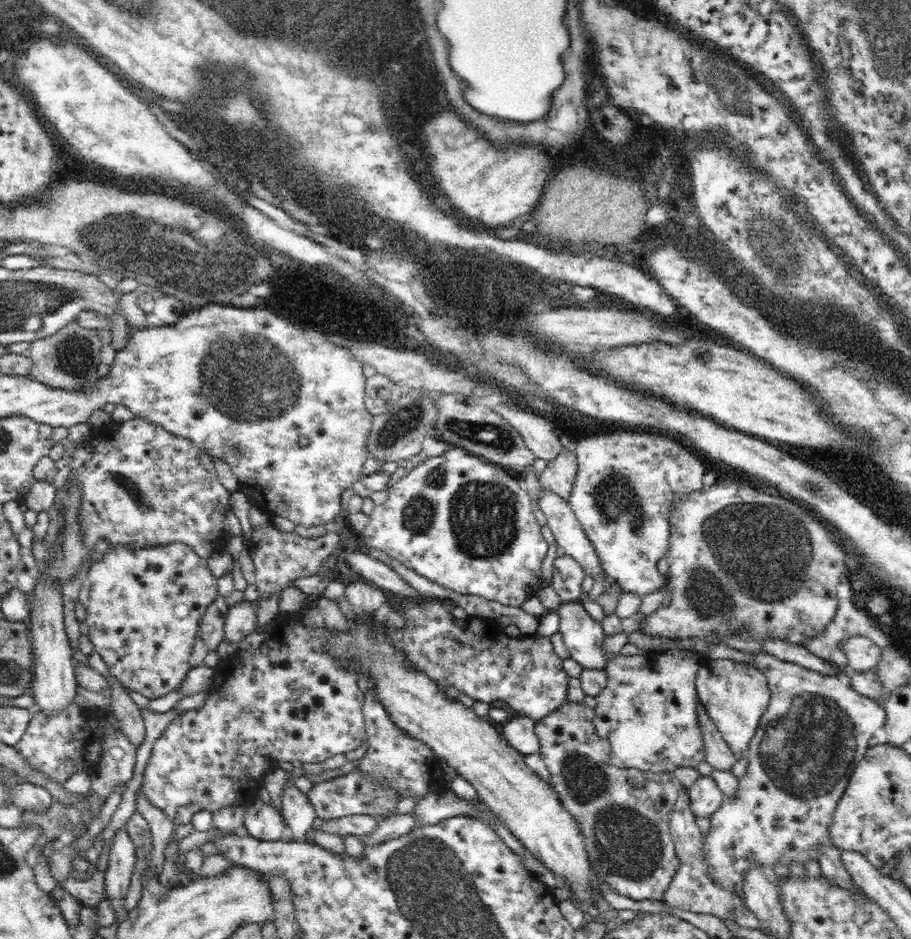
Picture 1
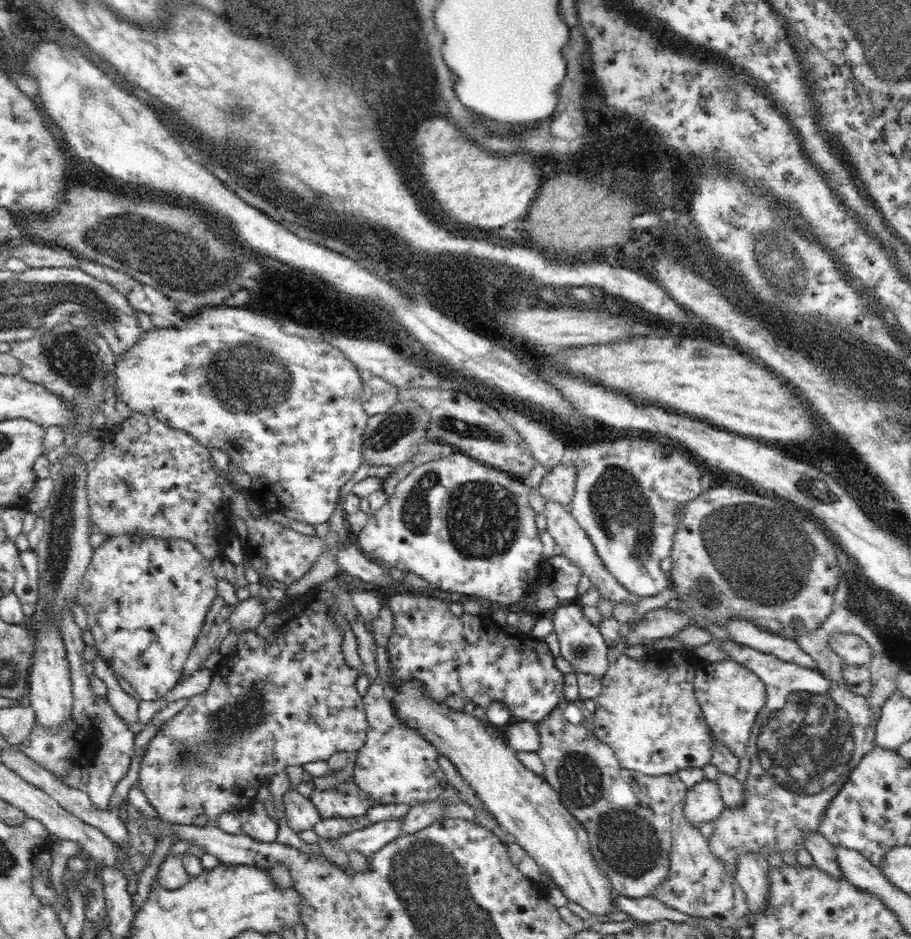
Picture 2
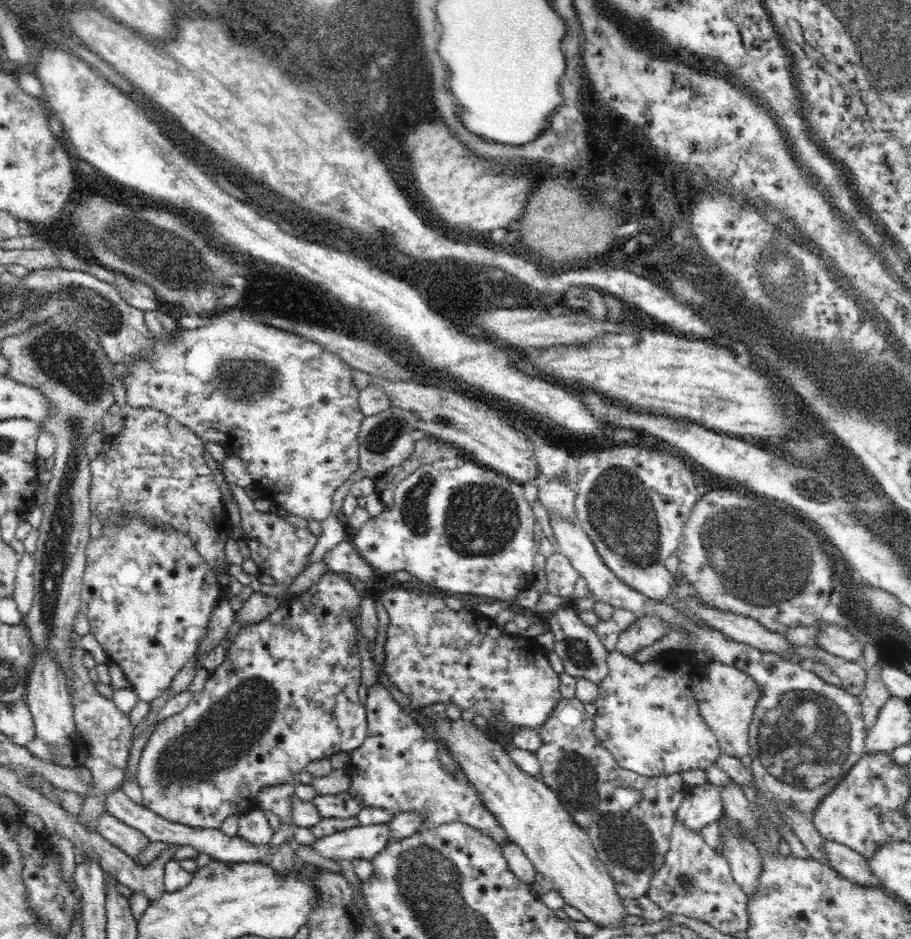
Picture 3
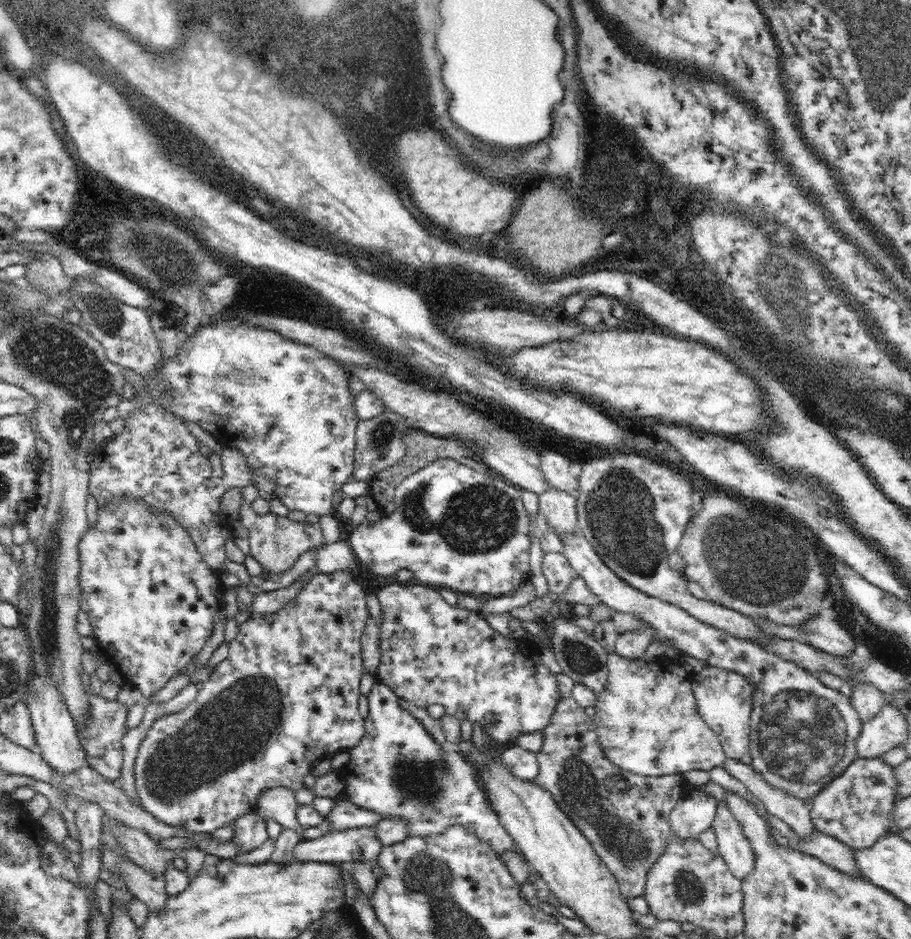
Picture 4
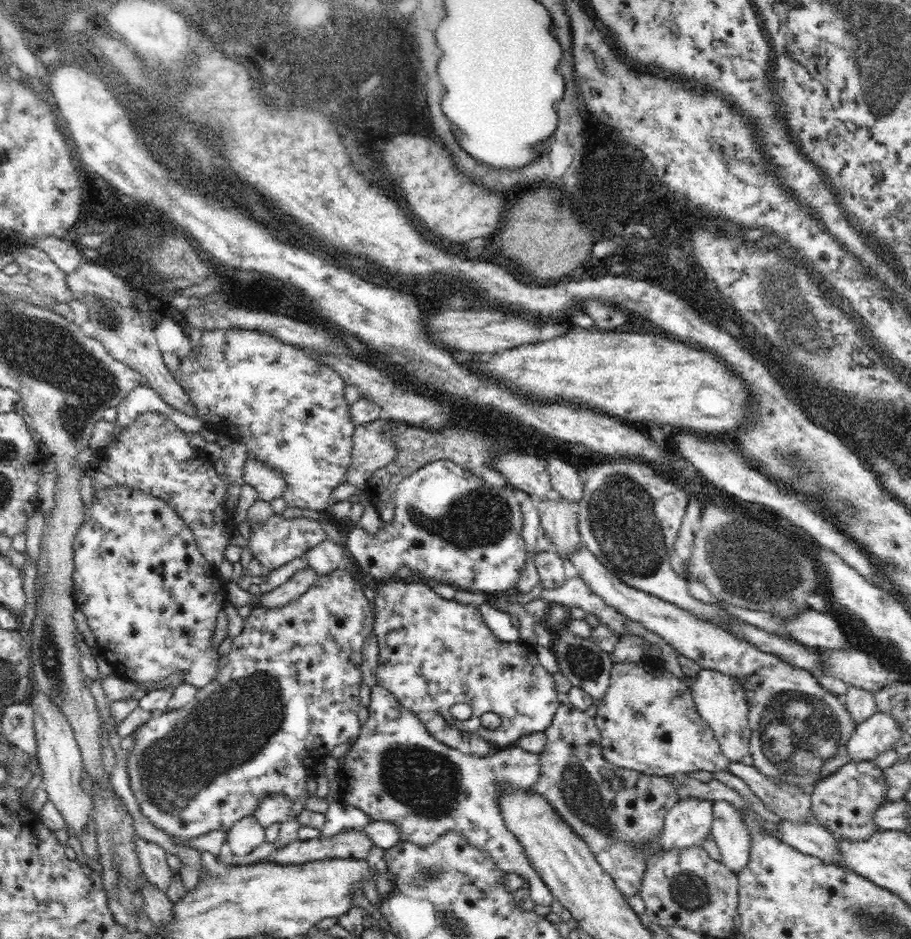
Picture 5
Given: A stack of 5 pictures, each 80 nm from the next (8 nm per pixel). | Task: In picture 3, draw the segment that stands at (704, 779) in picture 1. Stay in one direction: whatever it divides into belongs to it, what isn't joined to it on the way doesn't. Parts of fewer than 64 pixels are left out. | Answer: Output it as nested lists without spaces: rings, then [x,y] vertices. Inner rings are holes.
[[[707,781],[702,785],[688,786],[685,798],[677,809],[677,817],[692,830],[719,821],[725,815],[719,786]]]

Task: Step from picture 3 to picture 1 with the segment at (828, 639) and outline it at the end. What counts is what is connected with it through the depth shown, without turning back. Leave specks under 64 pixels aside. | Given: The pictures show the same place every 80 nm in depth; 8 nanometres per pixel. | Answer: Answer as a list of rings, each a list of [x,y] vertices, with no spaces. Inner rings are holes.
[[[856,635],[843,644],[852,672],[856,674],[872,673],[881,664],[883,648],[873,639]]]

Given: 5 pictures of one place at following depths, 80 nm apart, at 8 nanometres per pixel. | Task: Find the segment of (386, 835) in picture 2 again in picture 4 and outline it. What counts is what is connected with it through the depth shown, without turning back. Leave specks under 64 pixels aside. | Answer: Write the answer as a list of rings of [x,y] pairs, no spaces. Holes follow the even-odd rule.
[[[378,827],[348,828],[300,842],[295,850],[295,859],[331,864],[338,862],[345,866],[353,861],[370,863],[376,860],[383,846]]]

